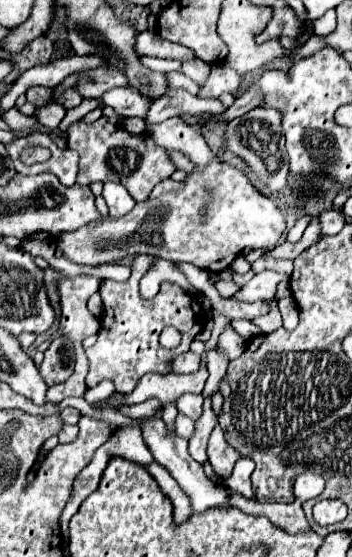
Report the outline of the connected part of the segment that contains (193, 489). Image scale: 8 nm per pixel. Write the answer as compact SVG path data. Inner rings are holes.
M146 418L142 420L140 424L140 430L142 430L142 438L148 446L148 450L152 450L152 456L158 464L162 464L164 468L168 468L168 472L176 478L176 482L180 484L180 488L190 496L192 500L192 508L194 512L204 512L208 508L220 508L220 506L230 506L228 504L228 492L226 488L214 484L212 480L206 478L202 466L192 460L192 456L188 454L188 440L186 438L180 438L178 434L172 434L164 420L162 418Z

